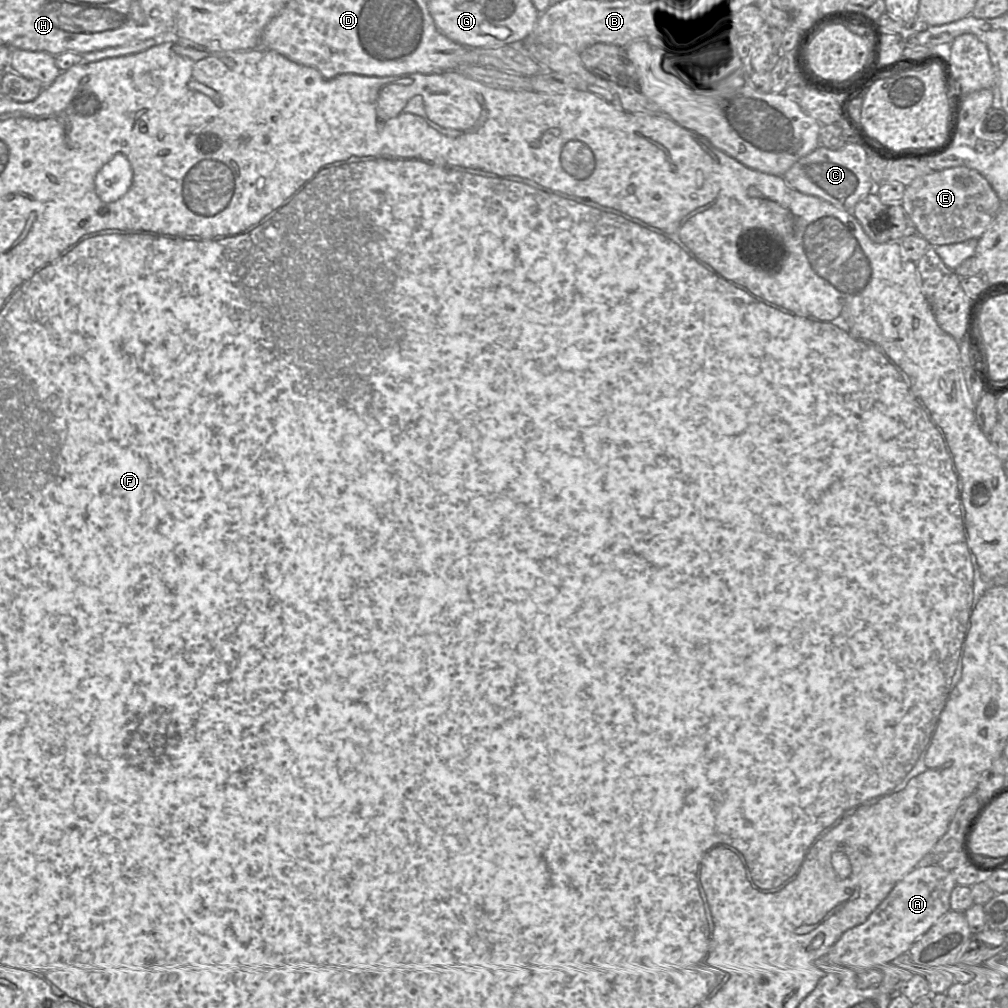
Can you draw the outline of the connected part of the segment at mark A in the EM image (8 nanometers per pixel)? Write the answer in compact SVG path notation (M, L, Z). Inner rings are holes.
M938 865L917 866L894 886L865 922L844 932L828 953L820 959L828 964L843 966L853 972L855 969L847 965L875 969L873 967L890 964L896 957L906 953L925 932L950 911L950 895L956 885L951 872Z

